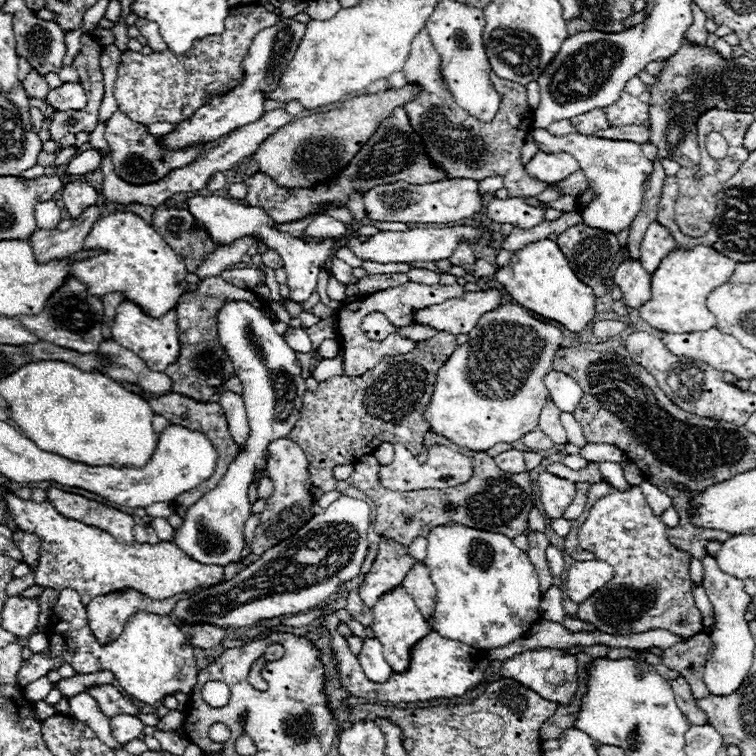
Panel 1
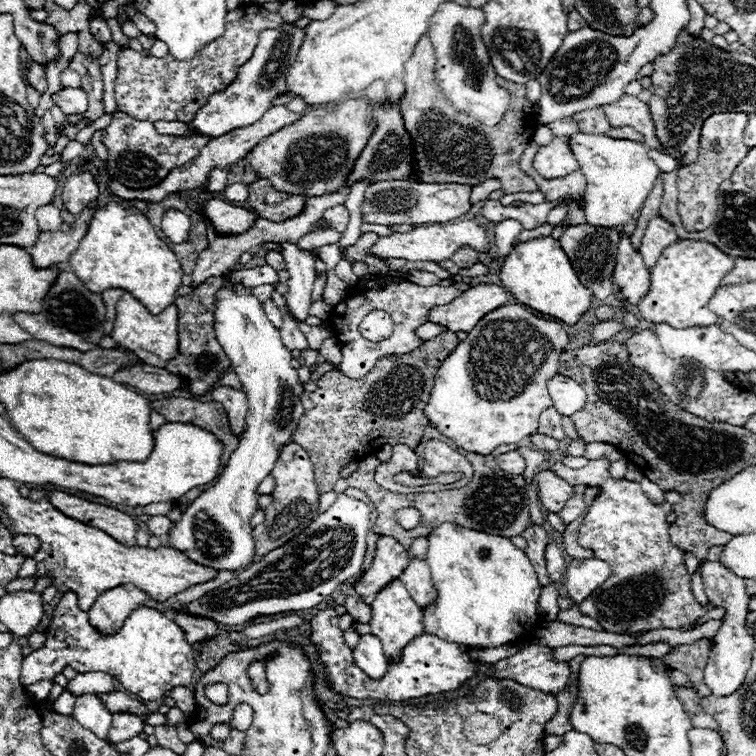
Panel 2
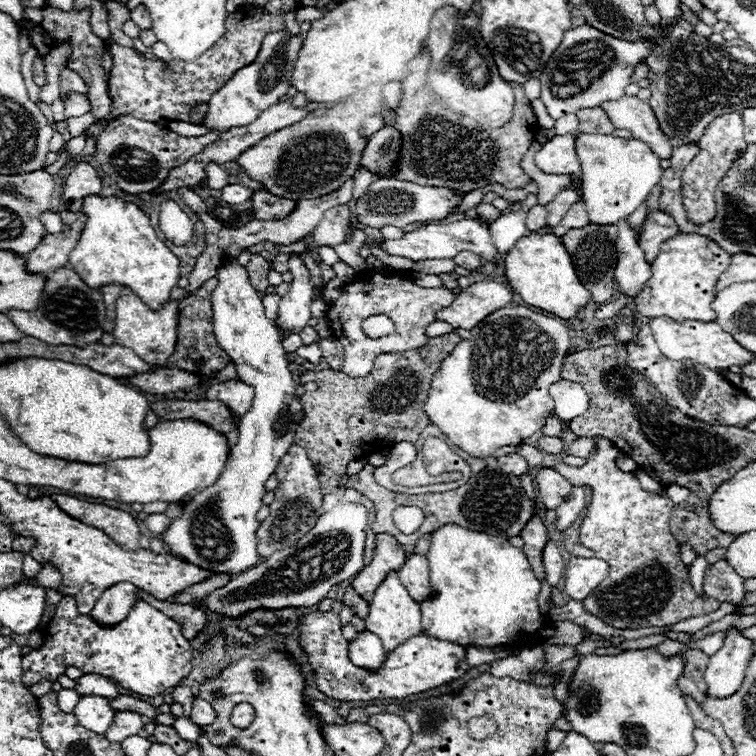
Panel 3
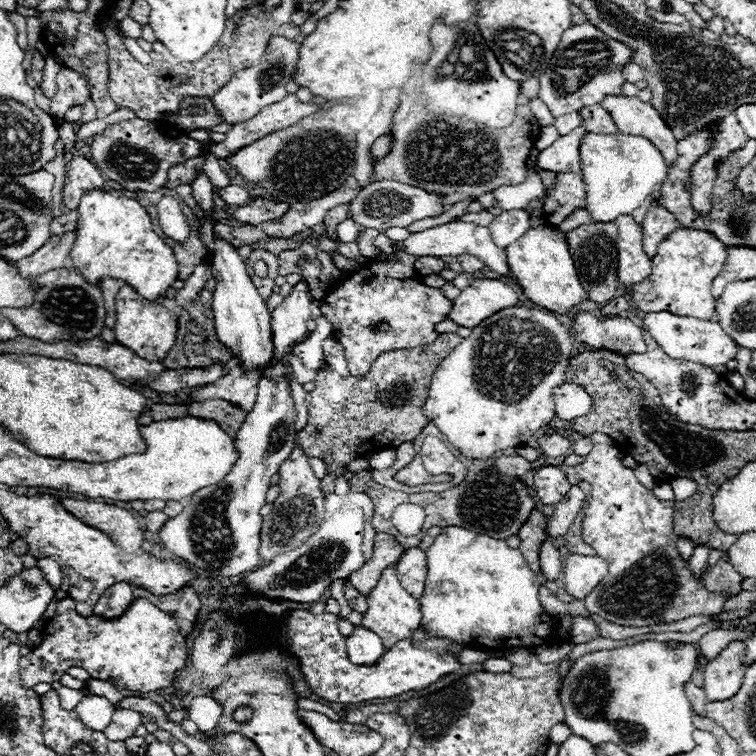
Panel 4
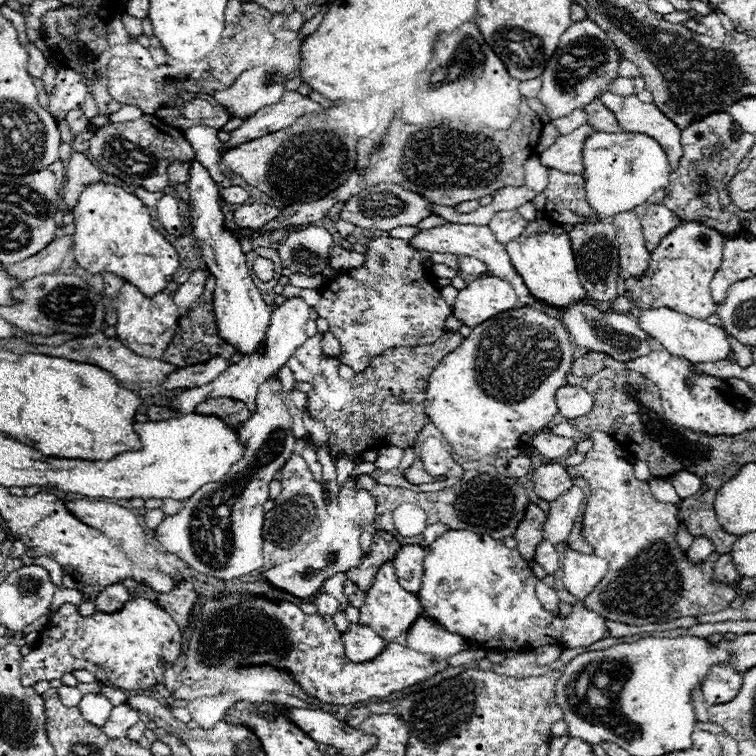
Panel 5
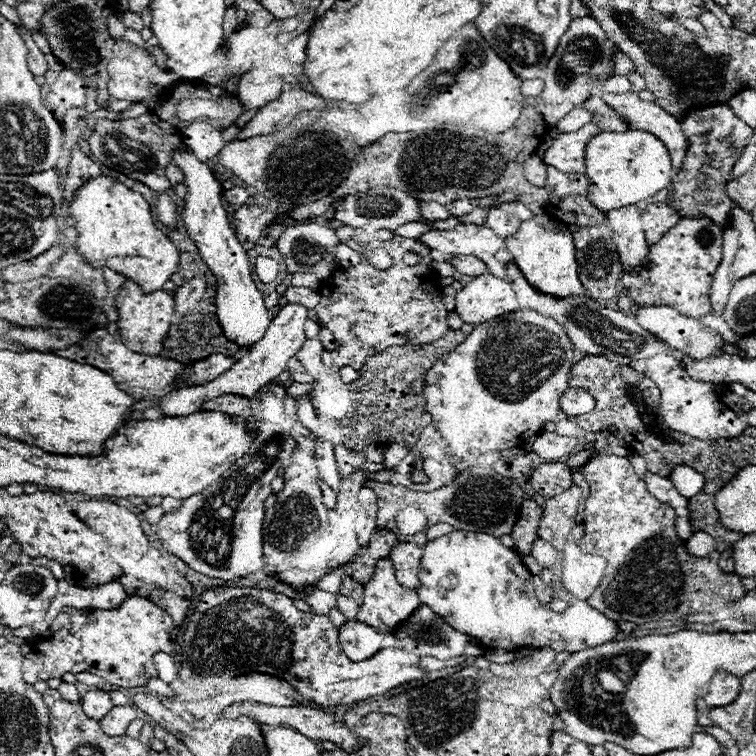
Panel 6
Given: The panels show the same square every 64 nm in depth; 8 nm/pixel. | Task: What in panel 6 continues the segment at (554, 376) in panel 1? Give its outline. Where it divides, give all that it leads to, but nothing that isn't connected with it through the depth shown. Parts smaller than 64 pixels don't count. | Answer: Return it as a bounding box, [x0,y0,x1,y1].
[560,388,595,416]

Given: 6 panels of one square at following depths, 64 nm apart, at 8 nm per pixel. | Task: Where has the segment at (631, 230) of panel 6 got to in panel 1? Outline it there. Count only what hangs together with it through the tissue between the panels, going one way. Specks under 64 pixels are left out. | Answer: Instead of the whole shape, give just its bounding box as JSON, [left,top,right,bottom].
[612,248,650,308]

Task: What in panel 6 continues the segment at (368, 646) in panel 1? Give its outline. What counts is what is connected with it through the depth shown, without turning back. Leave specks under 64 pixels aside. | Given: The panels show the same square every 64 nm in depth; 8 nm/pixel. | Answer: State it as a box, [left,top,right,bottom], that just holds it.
[338,620,402,662]

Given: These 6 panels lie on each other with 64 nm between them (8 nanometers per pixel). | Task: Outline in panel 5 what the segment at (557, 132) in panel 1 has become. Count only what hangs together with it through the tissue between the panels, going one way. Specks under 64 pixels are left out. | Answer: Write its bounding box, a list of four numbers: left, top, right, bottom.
[552,108,588,134]

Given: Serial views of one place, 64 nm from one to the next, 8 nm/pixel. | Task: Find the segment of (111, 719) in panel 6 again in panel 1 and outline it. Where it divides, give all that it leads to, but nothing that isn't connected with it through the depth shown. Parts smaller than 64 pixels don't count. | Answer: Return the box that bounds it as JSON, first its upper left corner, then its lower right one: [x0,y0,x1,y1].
[112,714,144,744]

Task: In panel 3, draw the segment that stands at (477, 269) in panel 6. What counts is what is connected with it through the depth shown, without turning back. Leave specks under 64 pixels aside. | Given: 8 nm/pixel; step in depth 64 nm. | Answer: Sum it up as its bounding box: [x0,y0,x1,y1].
[454,252,482,270]

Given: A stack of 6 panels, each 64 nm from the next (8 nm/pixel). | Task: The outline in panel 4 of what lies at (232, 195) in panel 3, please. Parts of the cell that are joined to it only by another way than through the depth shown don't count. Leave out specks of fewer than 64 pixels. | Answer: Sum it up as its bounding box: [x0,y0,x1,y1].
[218,184,250,206]

